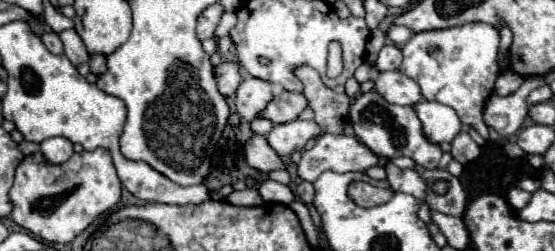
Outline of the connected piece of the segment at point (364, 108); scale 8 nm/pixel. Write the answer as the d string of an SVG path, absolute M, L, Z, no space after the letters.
M365 92L355 98L349 110L349 118L355 130L355 136L361 144L365 144L373 154L381 158L397 158L397 156L409 156L421 166L437 168L441 160L441 148L437 144L431 144L421 130L421 120L417 118L415 110L411 106L397 106L385 102L379 94Z

